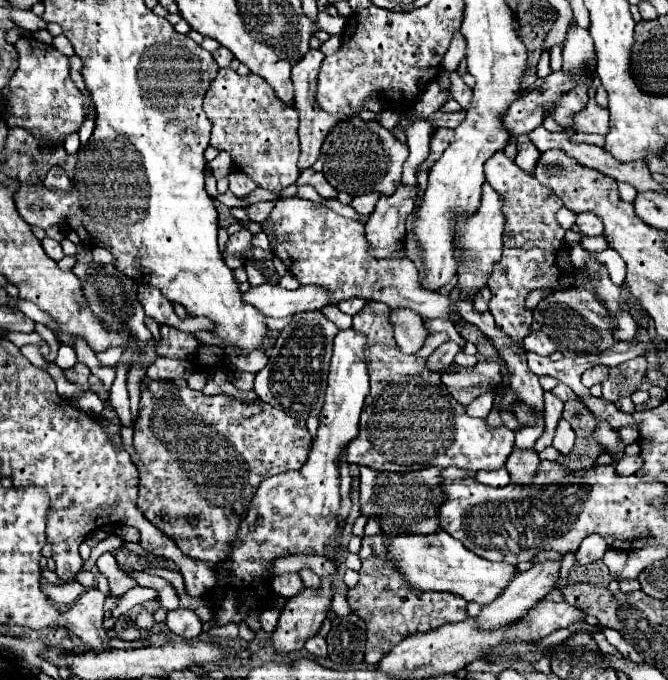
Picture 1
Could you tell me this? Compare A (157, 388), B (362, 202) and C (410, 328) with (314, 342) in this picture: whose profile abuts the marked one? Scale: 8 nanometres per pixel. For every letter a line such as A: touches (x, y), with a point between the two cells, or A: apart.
A: touches (281, 410)
B: apart
C: apart

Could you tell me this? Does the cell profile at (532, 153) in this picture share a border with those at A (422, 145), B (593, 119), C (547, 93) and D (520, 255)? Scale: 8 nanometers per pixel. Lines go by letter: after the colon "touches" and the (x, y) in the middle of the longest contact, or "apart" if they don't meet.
A: apart
B: apart
C: touches (521, 134)
D: touches (521, 168)

